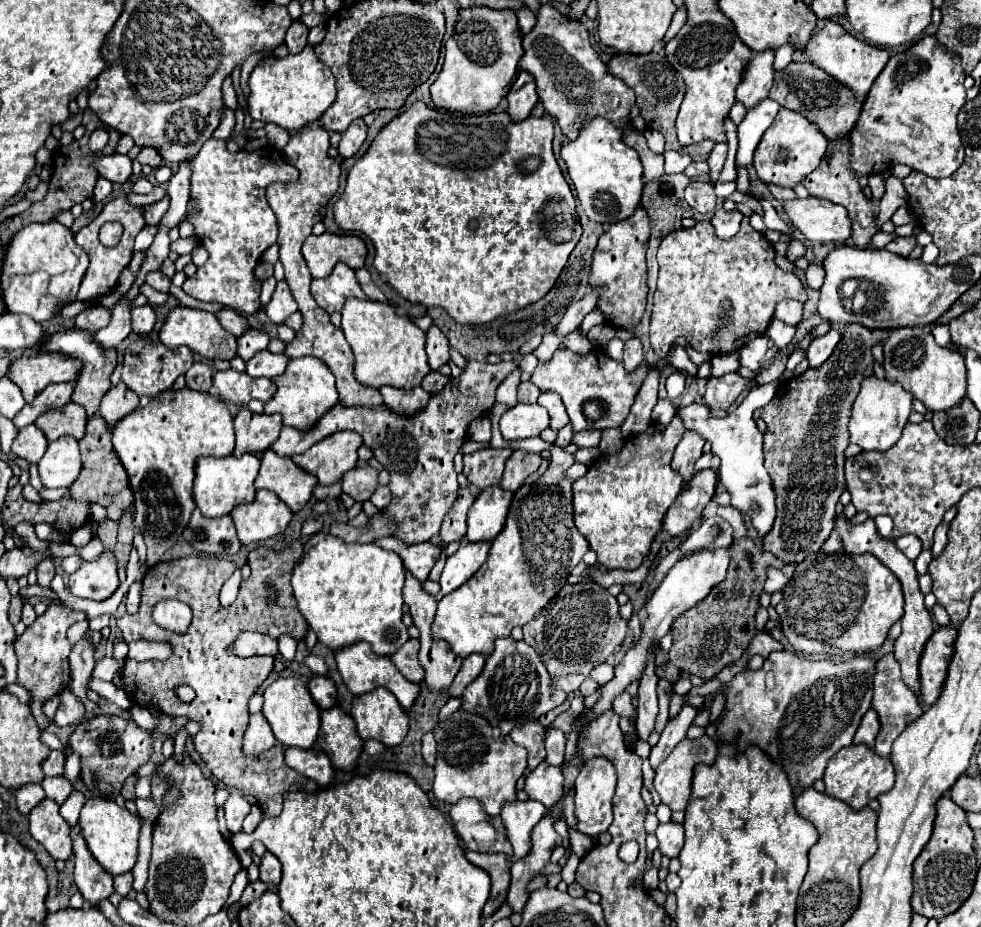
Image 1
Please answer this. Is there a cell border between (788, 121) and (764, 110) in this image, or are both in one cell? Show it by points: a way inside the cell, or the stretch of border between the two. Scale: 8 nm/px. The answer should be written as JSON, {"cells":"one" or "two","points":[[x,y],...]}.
{"cells":"two","points":[[752,165],[755,149],[765,131],[773,124],[780,108]]}

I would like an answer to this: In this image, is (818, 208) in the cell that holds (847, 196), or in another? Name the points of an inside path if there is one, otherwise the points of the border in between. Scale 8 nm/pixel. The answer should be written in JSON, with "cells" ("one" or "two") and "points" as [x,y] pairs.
{"cells":"two","points":[[812,196],[828,199],[845,207],[852,229],[852,237],[849,243]]}

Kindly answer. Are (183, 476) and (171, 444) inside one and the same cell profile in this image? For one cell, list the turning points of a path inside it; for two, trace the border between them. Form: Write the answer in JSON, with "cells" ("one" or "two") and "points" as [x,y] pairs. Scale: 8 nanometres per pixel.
{"cells":"one","points":[[179,459]]}

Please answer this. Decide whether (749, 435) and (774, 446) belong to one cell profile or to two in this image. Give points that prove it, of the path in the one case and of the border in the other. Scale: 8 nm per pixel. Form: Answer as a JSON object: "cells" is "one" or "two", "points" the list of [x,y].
{"cells":"two","points":[[772,526],[776,517],[776,505],[774,502],[774,491],[772,481],[769,477],[767,469],[765,469],[764,466],[764,434]]}

